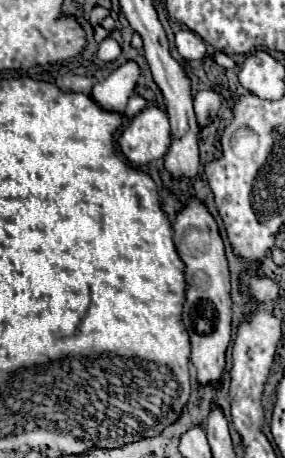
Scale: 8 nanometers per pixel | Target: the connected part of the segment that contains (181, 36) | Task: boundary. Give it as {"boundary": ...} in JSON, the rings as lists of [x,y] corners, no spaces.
{"boundary":[[[180,29],[176,33],[176,47],[178,47],[178,53],[188,61],[202,61],[206,55],[204,41],[190,29]]]}

